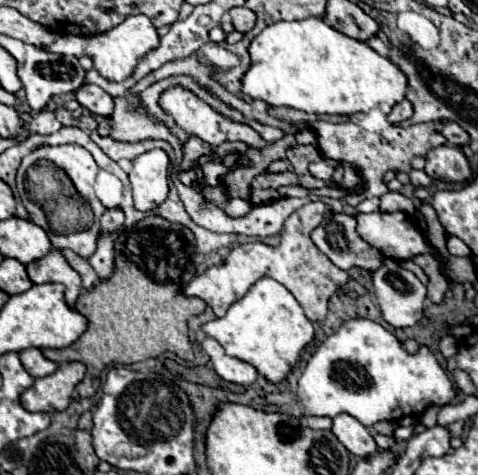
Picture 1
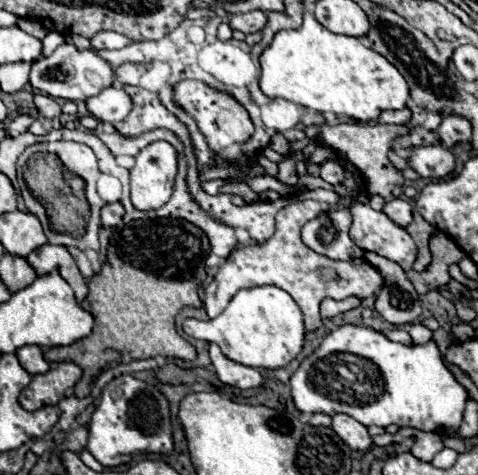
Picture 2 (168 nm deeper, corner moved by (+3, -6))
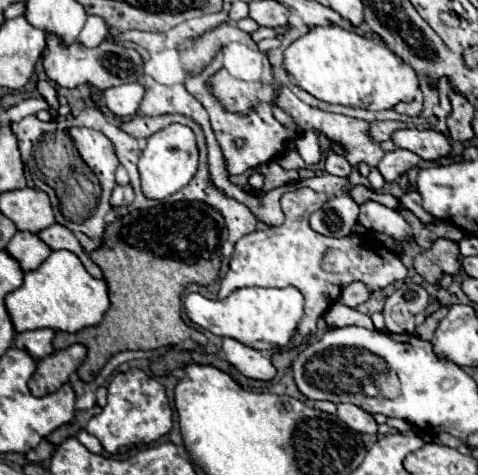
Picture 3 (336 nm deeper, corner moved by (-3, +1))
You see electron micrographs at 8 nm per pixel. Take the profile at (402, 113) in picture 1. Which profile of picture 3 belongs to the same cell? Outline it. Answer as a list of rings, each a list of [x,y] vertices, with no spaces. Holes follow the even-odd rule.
[[[421,101],[399,103],[399,105],[395,105],[395,111],[397,111],[397,113],[403,113],[403,115],[411,115],[411,117],[417,117],[417,115],[423,111],[423,103],[421,103]]]

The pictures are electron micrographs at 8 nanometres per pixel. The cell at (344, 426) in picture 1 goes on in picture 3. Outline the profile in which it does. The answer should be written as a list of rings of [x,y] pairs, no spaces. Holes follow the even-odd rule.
[[[339,403],[337,405],[337,417],[359,433],[371,433],[371,435],[377,433],[377,423],[375,423],[373,415],[363,411],[361,407],[357,407],[353,403]]]

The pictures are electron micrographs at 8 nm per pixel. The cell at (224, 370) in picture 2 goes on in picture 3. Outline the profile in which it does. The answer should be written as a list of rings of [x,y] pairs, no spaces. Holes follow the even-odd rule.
[[[223,339],[223,353],[225,359],[249,379],[271,381],[277,373],[267,353],[251,349],[235,339]]]

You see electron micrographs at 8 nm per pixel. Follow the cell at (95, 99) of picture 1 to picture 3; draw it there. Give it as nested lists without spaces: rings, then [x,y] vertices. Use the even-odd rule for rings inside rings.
[[[125,83],[119,87],[111,87],[103,91],[105,105],[115,115],[135,115],[139,111],[143,99],[143,85],[141,83]]]

